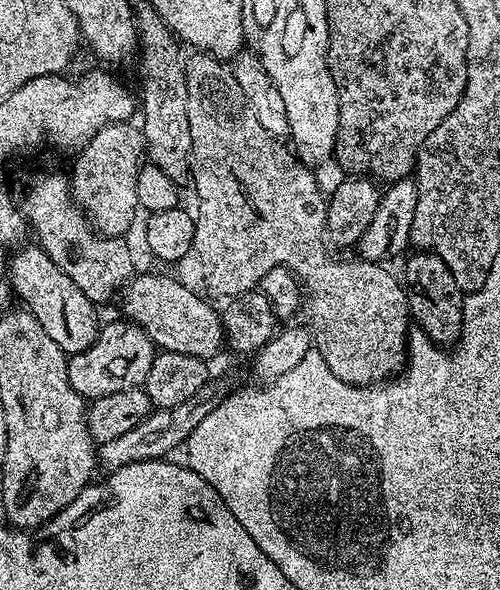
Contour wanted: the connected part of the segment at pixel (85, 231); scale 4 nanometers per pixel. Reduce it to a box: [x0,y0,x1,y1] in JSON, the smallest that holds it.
[19,171,134,305]

